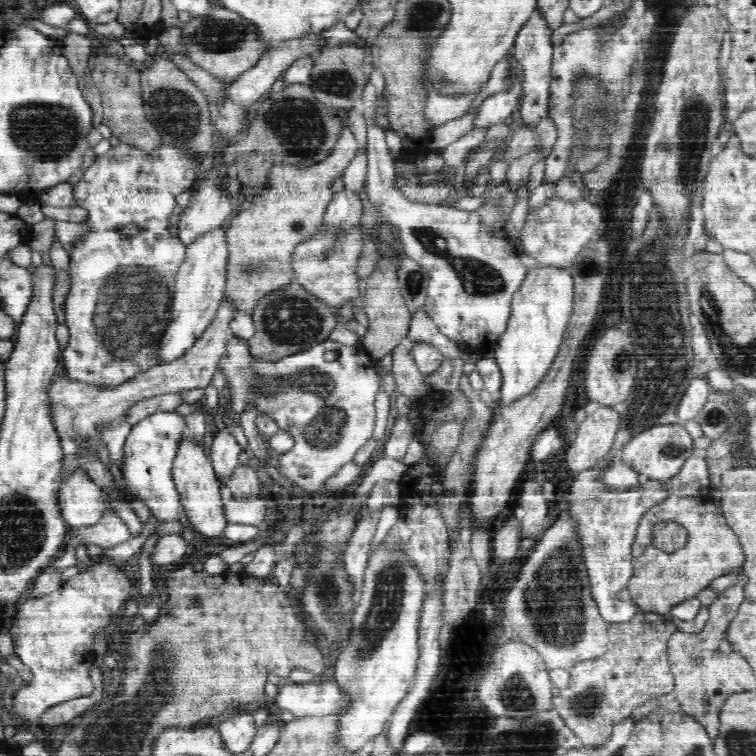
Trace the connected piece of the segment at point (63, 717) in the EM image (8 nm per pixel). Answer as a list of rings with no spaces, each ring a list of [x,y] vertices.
[[[96,666],[94,670],[96,670],[96,690],[94,690],[90,696],[80,696],[79,698],[68,700],[67,702],[56,704],[56,706],[48,708],[48,711],[45,711],[37,721],[37,725],[66,724],[73,718],[76,718],[76,716],[80,716],[92,707],[97,706],[104,694],[102,684],[104,672],[102,672],[102,668],[98,668],[98,666]]]

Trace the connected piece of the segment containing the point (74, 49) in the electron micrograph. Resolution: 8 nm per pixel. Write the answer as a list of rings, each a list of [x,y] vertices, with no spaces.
[[[70,32],[62,39],[60,52],[68,59],[68,65],[78,80],[78,86],[80,86],[80,90],[84,94],[84,99],[92,108],[94,116],[92,126],[98,127],[103,122],[103,106],[100,92],[96,88],[91,70],[87,66],[90,47],[93,43],[94,40],[89,36]]]

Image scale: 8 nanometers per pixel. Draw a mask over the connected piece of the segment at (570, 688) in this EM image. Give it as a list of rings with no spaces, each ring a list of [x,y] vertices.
[[[640,611],[634,619],[622,624],[611,624],[608,630],[607,652],[596,660],[583,661],[576,664],[571,670],[571,679],[568,686],[560,690],[558,697],[553,700],[555,712],[564,719],[582,741],[584,747],[599,749],[609,742],[612,728],[628,716],[632,710],[642,705],[644,700],[656,697],[657,694],[668,694],[675,685],[674,674],[671,672],[667,660],[667,648],[670,638],[677,629],[670,616],[644,613]]]

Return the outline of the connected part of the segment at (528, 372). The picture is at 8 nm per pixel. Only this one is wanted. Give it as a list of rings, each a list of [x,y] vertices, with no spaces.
[[[537,264],[526,270],[520,285],[514,294],[508,328],[492,348],[503,376],[498,408],[528,394],[548,372],[558,354],[574,306],[575,289],[569,267]]]

